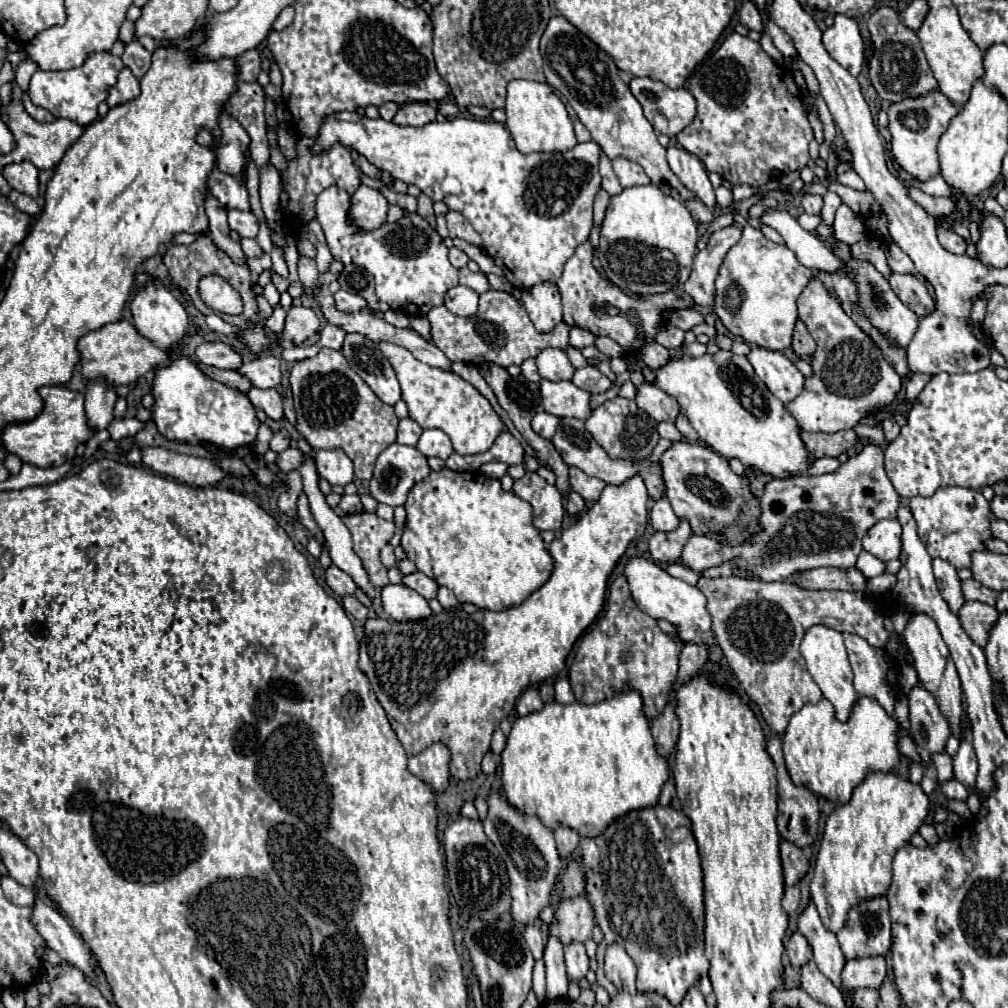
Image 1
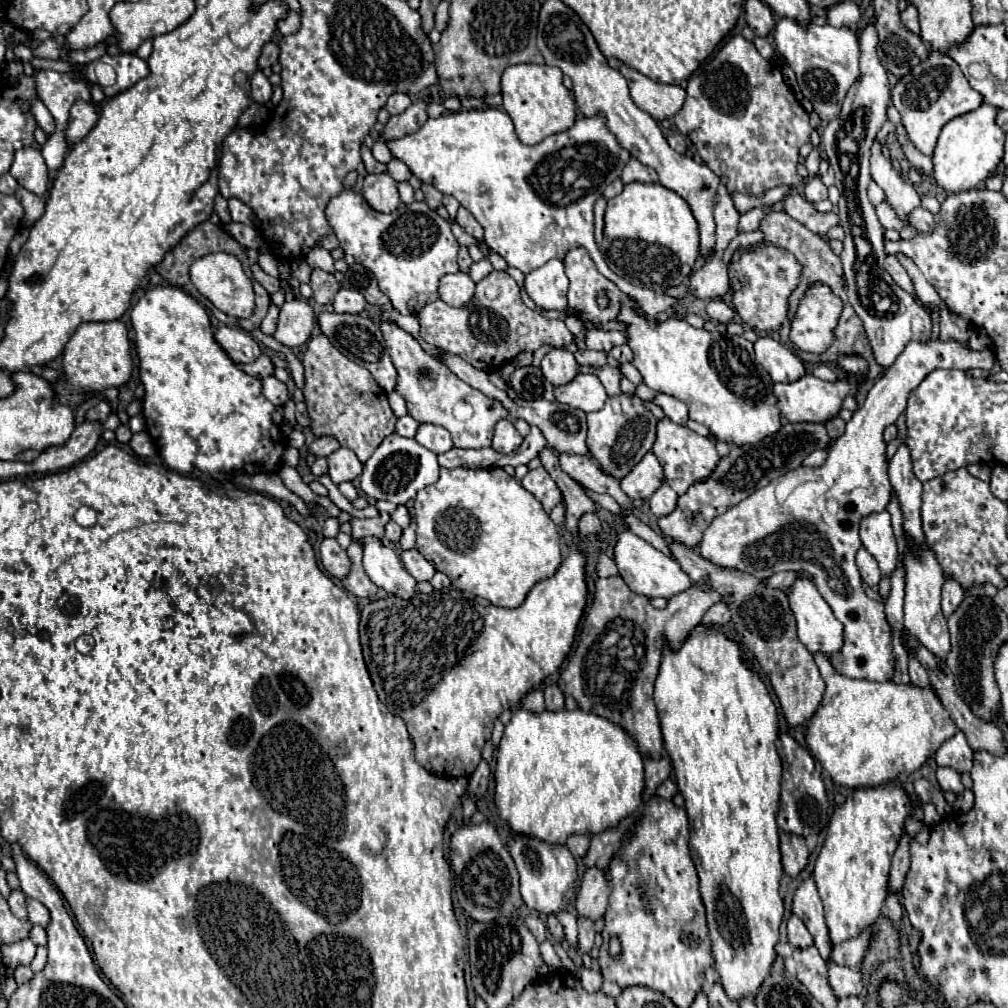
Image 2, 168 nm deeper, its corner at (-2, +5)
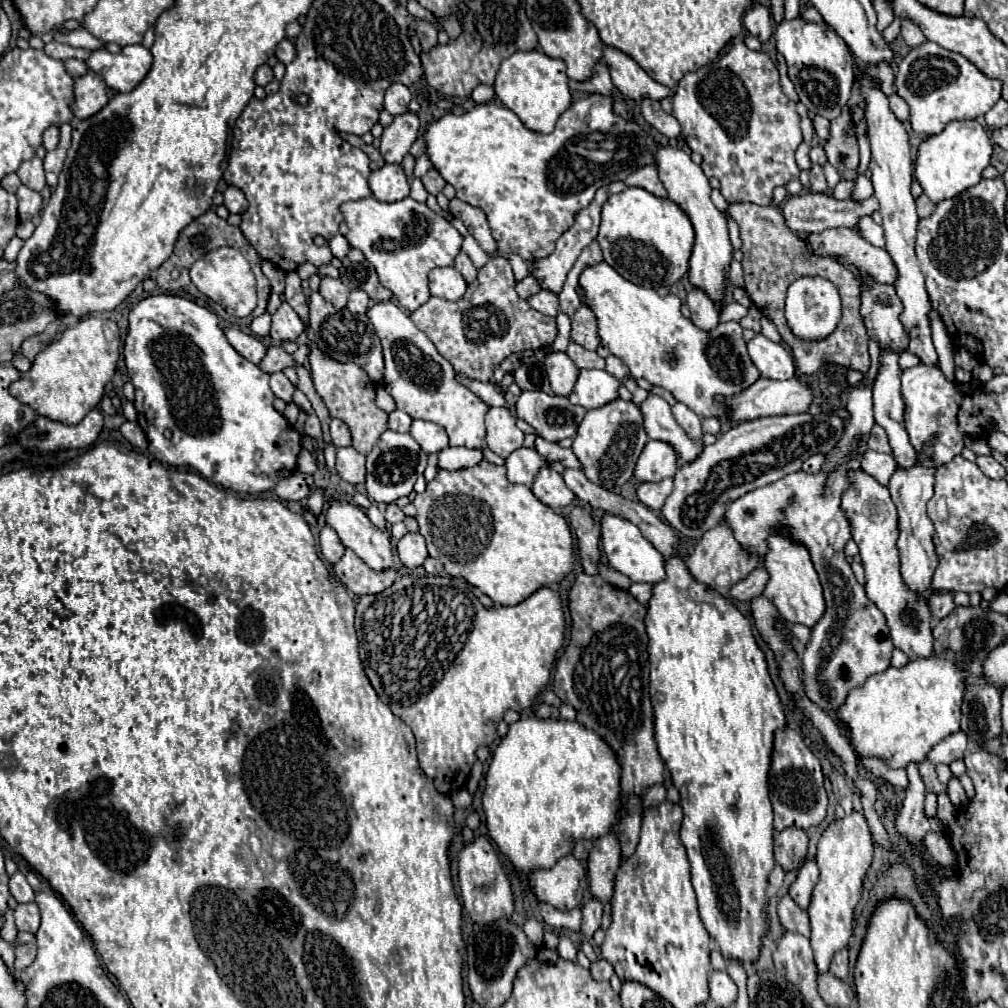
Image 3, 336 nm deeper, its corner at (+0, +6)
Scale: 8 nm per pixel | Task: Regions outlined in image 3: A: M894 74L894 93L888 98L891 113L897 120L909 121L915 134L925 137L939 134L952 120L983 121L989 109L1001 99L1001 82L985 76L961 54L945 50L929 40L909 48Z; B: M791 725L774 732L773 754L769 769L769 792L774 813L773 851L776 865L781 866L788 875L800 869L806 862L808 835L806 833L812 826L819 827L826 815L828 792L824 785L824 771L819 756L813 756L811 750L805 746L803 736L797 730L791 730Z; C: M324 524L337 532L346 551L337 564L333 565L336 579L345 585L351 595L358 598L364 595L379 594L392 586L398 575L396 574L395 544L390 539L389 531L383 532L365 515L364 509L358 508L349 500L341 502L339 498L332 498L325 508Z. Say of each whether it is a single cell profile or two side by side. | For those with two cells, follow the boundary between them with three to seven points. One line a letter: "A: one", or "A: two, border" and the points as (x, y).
A: two, border (894, 93), (907, 105), (909, 111), (908, 120)
B: two, border (805, 831), (799, 827), (790, 826), (775, 832)
C: two, border (346, 549), (349, 548), (373, 571), (394, 570)

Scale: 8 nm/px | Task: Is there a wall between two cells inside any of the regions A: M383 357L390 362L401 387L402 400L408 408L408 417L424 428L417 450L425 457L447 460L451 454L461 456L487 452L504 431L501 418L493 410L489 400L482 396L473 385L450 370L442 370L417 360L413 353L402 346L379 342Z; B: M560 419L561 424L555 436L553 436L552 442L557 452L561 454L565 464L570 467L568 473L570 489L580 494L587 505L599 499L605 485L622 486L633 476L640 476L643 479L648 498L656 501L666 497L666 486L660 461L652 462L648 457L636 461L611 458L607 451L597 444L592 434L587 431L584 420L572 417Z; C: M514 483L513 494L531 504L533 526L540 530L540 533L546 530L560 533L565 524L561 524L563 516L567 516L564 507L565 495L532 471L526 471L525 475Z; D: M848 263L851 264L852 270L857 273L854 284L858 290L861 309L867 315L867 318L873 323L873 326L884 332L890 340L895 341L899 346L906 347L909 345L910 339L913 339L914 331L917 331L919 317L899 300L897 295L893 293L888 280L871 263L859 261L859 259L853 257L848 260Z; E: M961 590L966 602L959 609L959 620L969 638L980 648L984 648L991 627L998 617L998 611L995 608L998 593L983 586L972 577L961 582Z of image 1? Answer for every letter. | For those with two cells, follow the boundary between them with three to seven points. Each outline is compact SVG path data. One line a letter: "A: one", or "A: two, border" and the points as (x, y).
A: two, border (424, 429), (440, 429), (450, 440), (454, 452)
B: two, border (570, 467), (576, 466), (589, 475), (598, 477), (606, 484)
C: one
D: one
E: two, border (965, 600), (977, 599), (994, 607)

